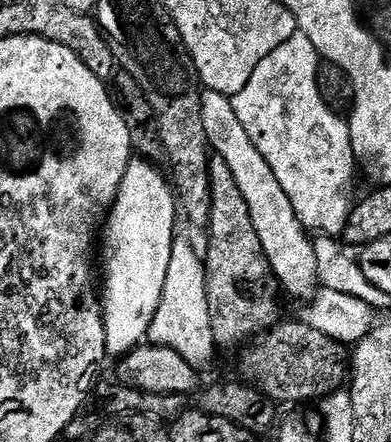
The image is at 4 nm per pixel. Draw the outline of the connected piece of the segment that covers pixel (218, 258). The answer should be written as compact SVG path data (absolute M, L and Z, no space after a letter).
M220 155L210 158L210 246L204 249L210 326L219 346L238 345L245 337L257 338L280 321L278 301L266 284L272 281L270 264L252 227L250 208L240 195L234 173Z

